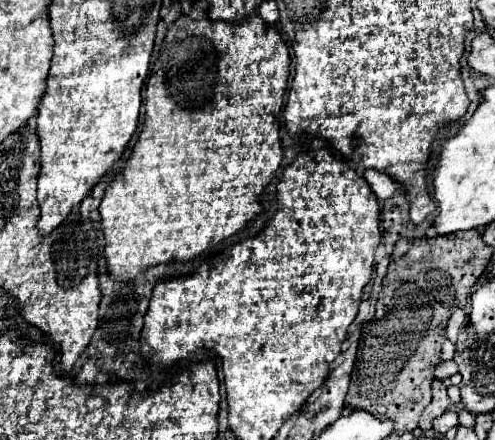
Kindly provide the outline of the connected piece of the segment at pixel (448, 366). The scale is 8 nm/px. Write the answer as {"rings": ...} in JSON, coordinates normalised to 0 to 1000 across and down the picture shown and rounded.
{"rings":[[[899,818],[899,823],[887,823],[887,827],[883,827],[883,836],[879,836],[879,859],[903,864],[903,859],[911,859],[919,845],[923,845],[923,827],[919,827],[915,818]]]}

